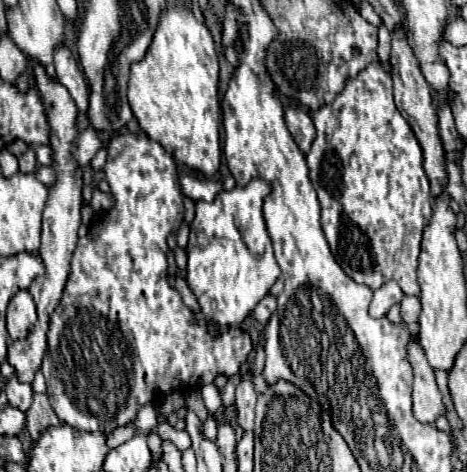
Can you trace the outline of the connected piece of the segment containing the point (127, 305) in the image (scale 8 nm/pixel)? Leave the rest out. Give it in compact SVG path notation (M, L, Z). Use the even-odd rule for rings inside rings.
M124 134L112 138L108 144L104 174L114 196L114 206L102 214L76 244L64 296L50 318L48 352L42 372L48 386L46 394L62 424L80 432L102 432L108 436L114 430L112 426L130 424L136 412L158 394L212 382L220 372L226 376L238 374L252 344L250 336L238 328L218 338L210 336L208 328L196 324L180 294L168 284L166 238L178 232L184 214L174 158L146 136Z

